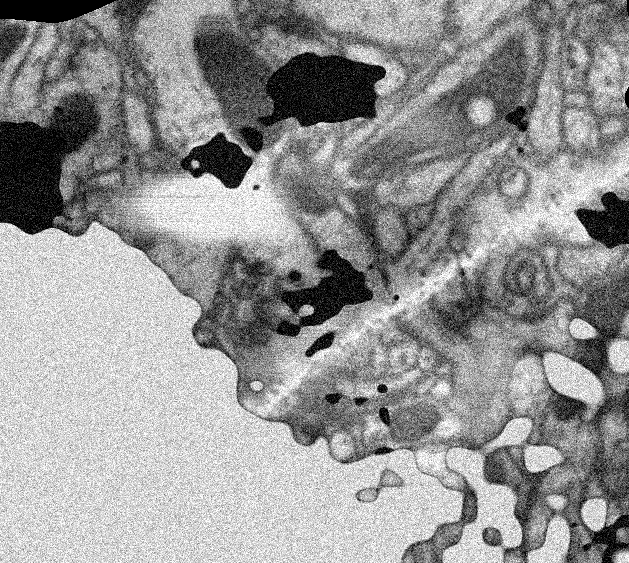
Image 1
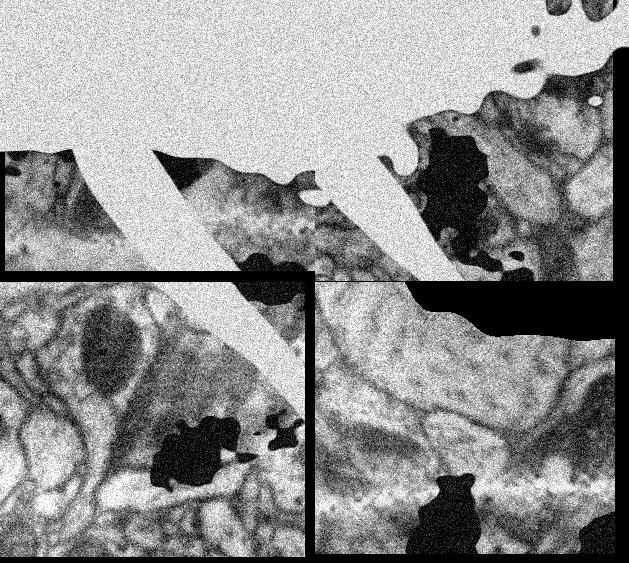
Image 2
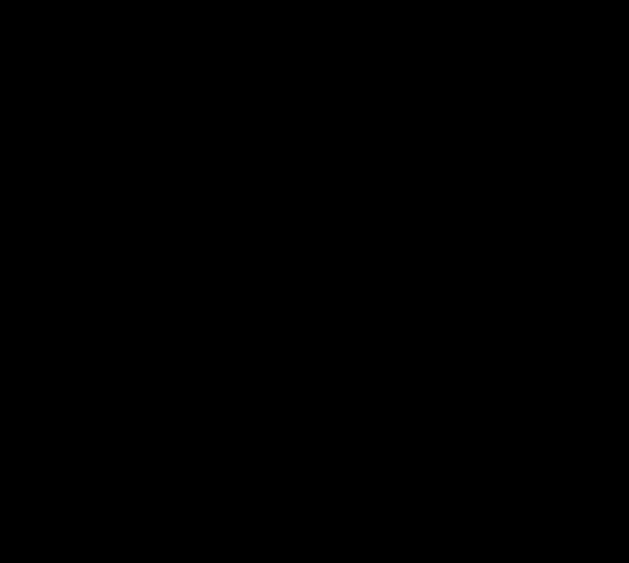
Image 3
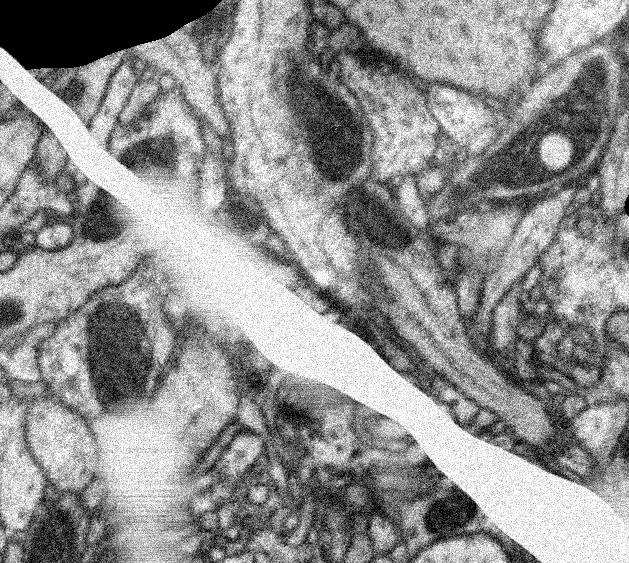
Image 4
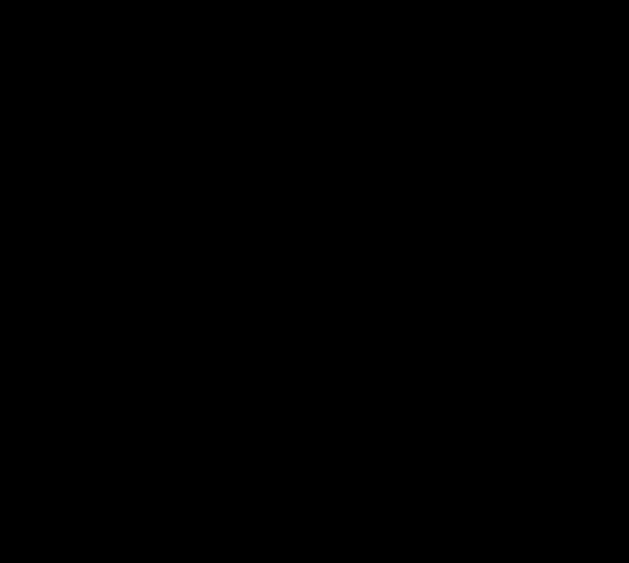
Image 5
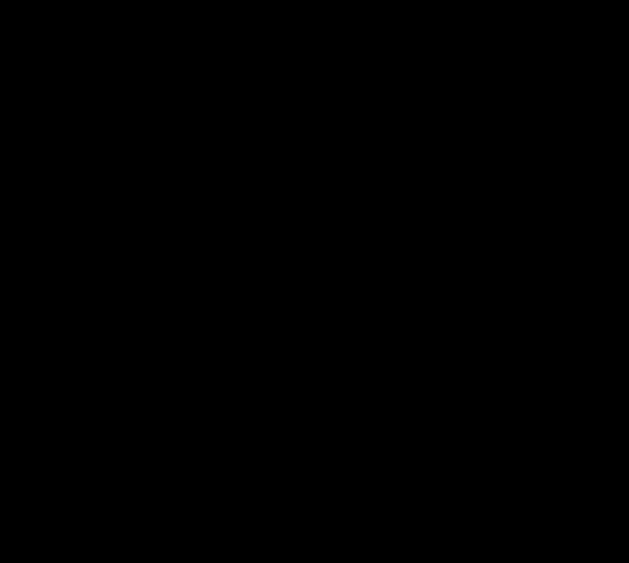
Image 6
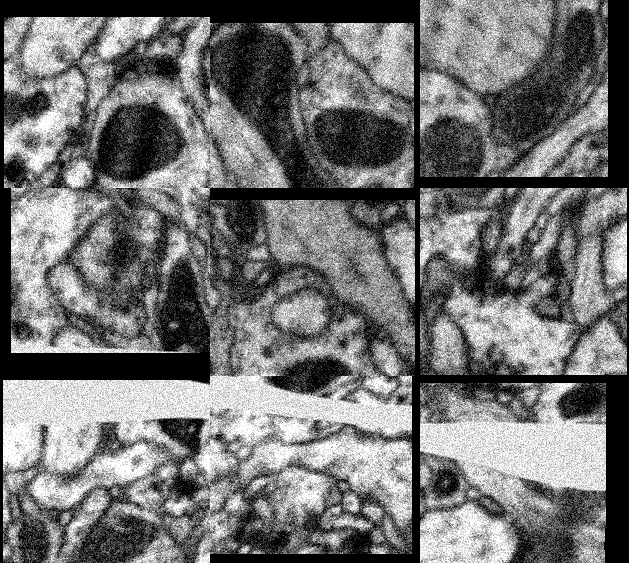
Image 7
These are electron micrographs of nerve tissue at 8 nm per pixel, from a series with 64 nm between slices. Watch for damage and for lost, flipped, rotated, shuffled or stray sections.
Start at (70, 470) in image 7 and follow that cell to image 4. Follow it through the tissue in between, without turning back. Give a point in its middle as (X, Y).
(65, 446)

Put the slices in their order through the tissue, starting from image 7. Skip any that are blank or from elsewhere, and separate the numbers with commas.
7, 2, 4, 1

